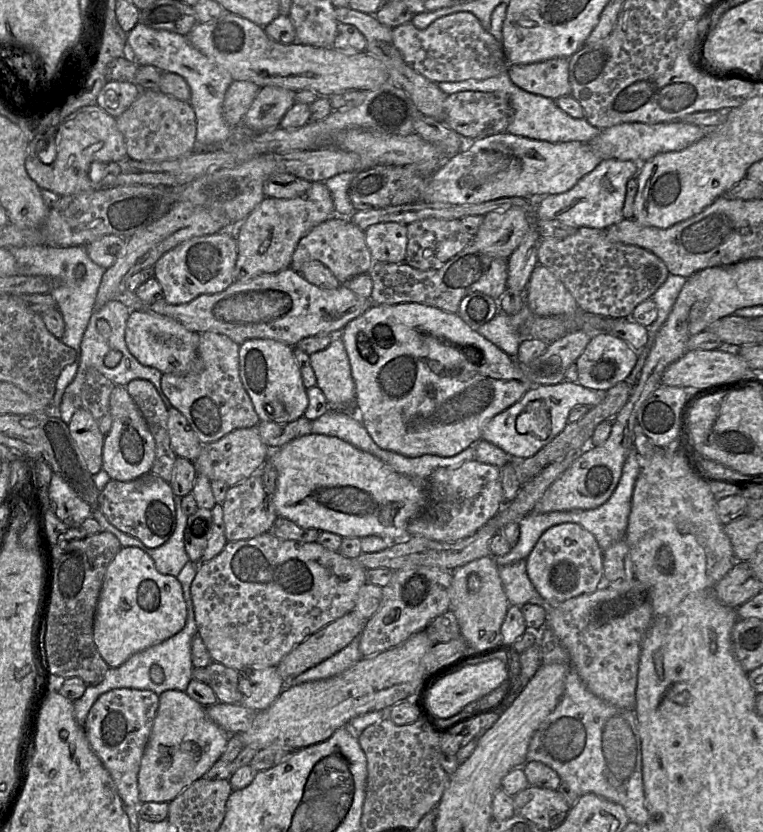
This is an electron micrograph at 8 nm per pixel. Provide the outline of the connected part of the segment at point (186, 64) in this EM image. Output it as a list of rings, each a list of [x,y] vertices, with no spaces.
[[[139,22],[127,32],[127,53],[139,65],[153,65],[160,71],[179,74],[186,80],[191,91],[189,103],[193,107],[196,115],[196,149],[220,147],[233,139],[235,136],[235,128],[228,125],[223,117],[225,93],[234,81],[228,70],[213,62],[209,57],[194,47],[186,36],[167,30],[157,30]]]

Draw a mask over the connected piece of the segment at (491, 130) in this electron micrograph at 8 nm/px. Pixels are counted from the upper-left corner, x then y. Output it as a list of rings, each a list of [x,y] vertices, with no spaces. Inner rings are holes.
[[[459,91],[448,95],[445,101],[444,124],[466,141],[505,132],[513,116],[514,110],[510,99],[503,92]]]

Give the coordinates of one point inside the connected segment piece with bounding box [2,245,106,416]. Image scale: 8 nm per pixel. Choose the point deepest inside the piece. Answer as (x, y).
(75, 297)

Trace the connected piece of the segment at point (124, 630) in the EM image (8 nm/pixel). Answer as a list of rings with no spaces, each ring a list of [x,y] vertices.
[[[121,547],[107,567],[94,614],[94,642],[108,666],[118,667],[133,654],[172,637],[186,620],[179,580],[158,572],[153,559],[140,548]]]

